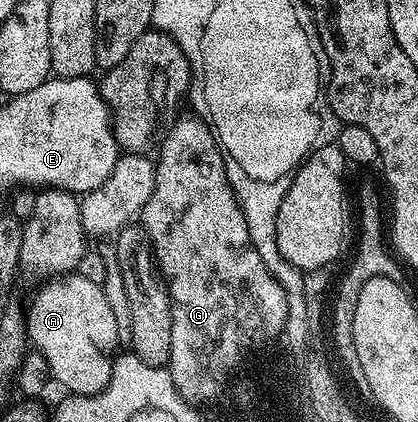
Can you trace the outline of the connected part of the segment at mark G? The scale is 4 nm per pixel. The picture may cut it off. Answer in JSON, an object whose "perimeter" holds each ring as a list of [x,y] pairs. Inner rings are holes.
{"perimeter":[[[204,117],[181,118],[169,131],[160,139],[161,155],[156,155],[155,165],[155,188],[151,192],[151,200],[142,208],[139,215],[139,226],[147,239],[153,256],[156,269],[163,279],[164,285],[169,292],[169,305],[171,306],[171,356],[167,367],[169,375],[175,380],[175,388],[181,393],[186,402],[192,404],[196,399],[211,398],[220,390],[221,381],[224,381],[225,374],[233,368],[234,362],[241,358],[242,350],[247,350],[258,343],[267,344],[267,339],[274,338],[279,329],[287,320],[287,296],[279,284],[279,280],[273,278],[271,272],[267,272],[267,264],[263,264],[263,256],[255,252],[255,244],[249,242],[247,232],[247,220],[243,216],[241,206],[237,203],[235,192],[229,183],[227,176],[227,158],[219,145],[217,135],[211,129],[210,123]]]}

